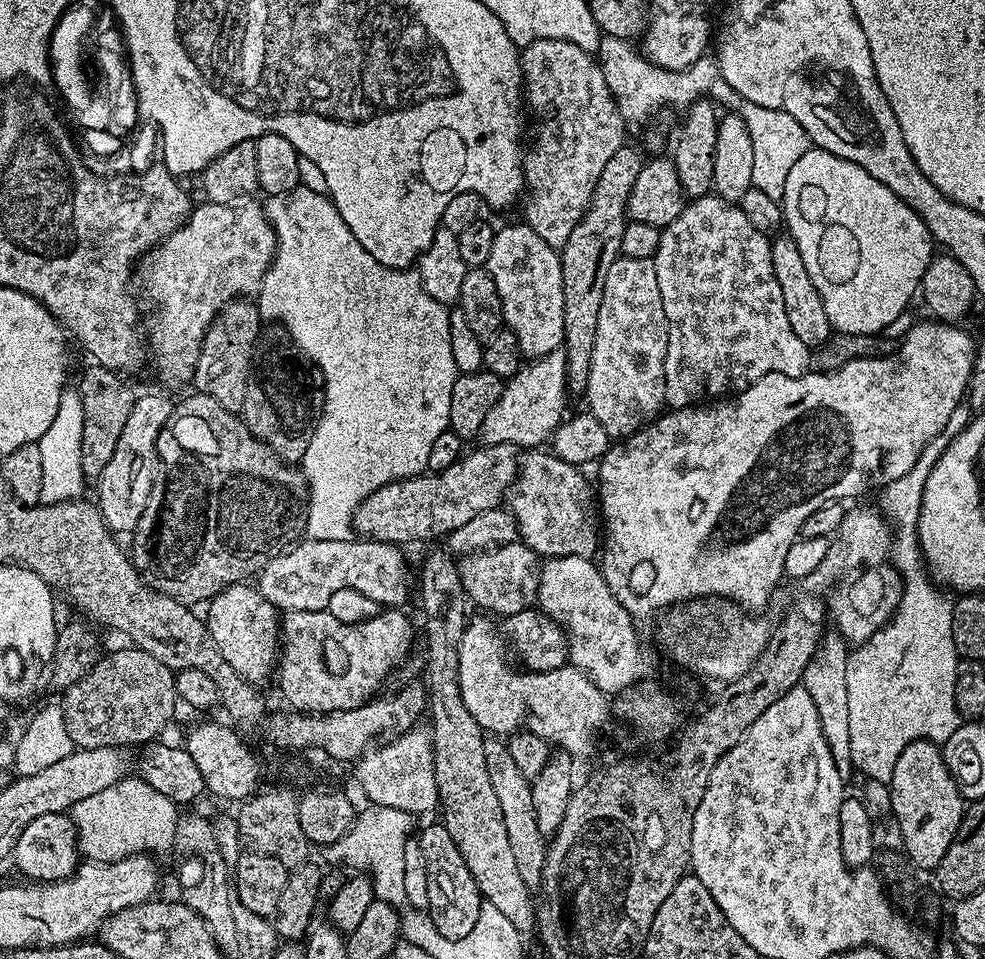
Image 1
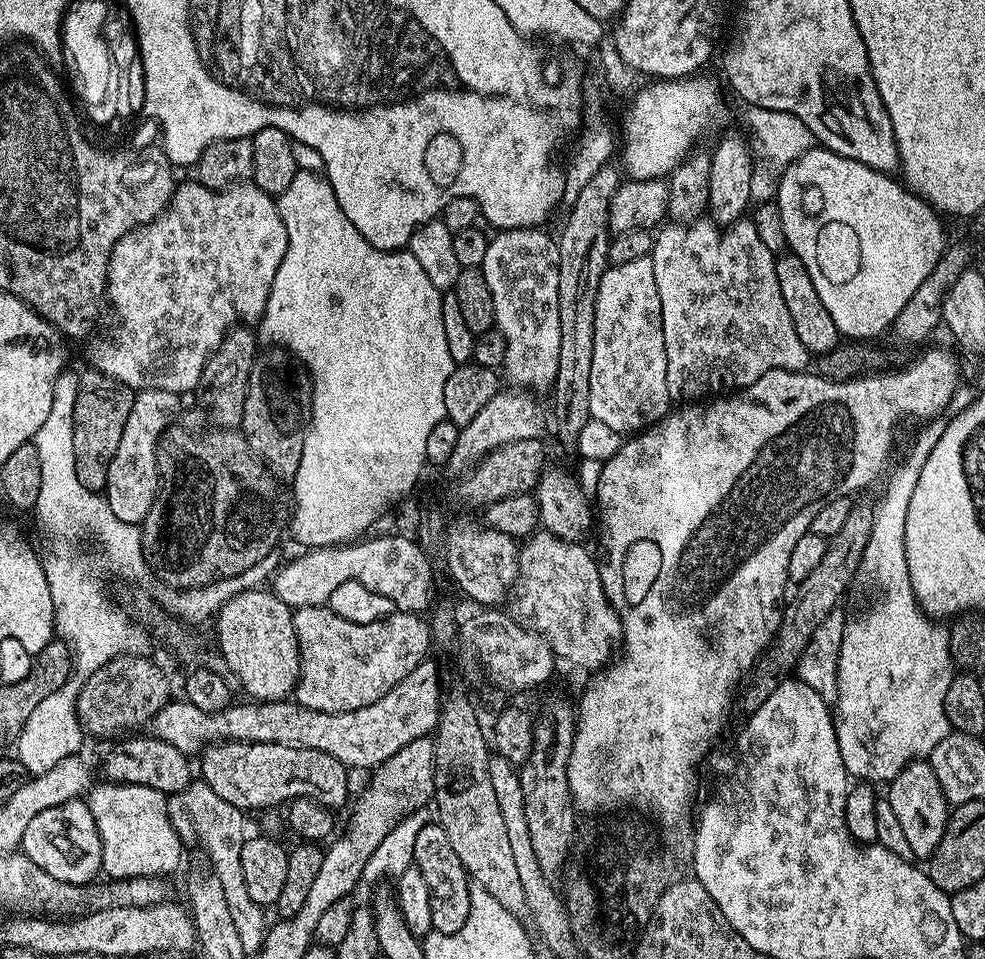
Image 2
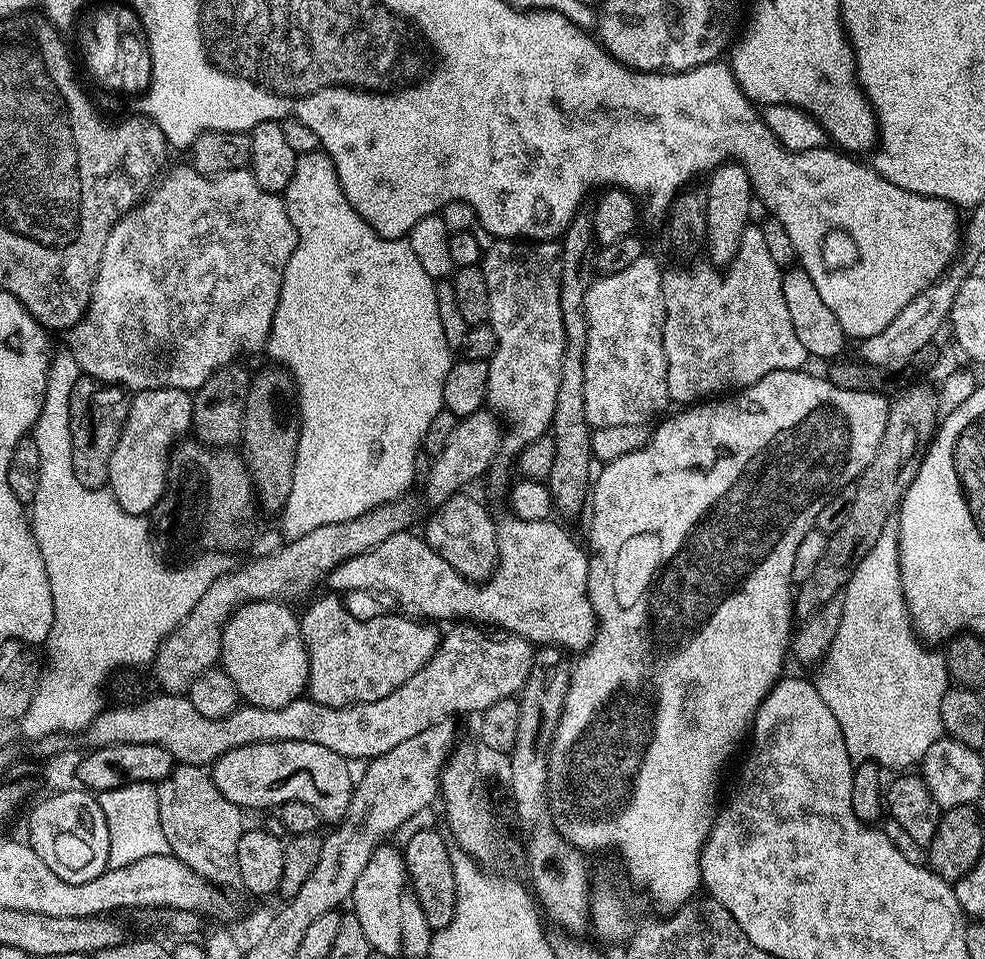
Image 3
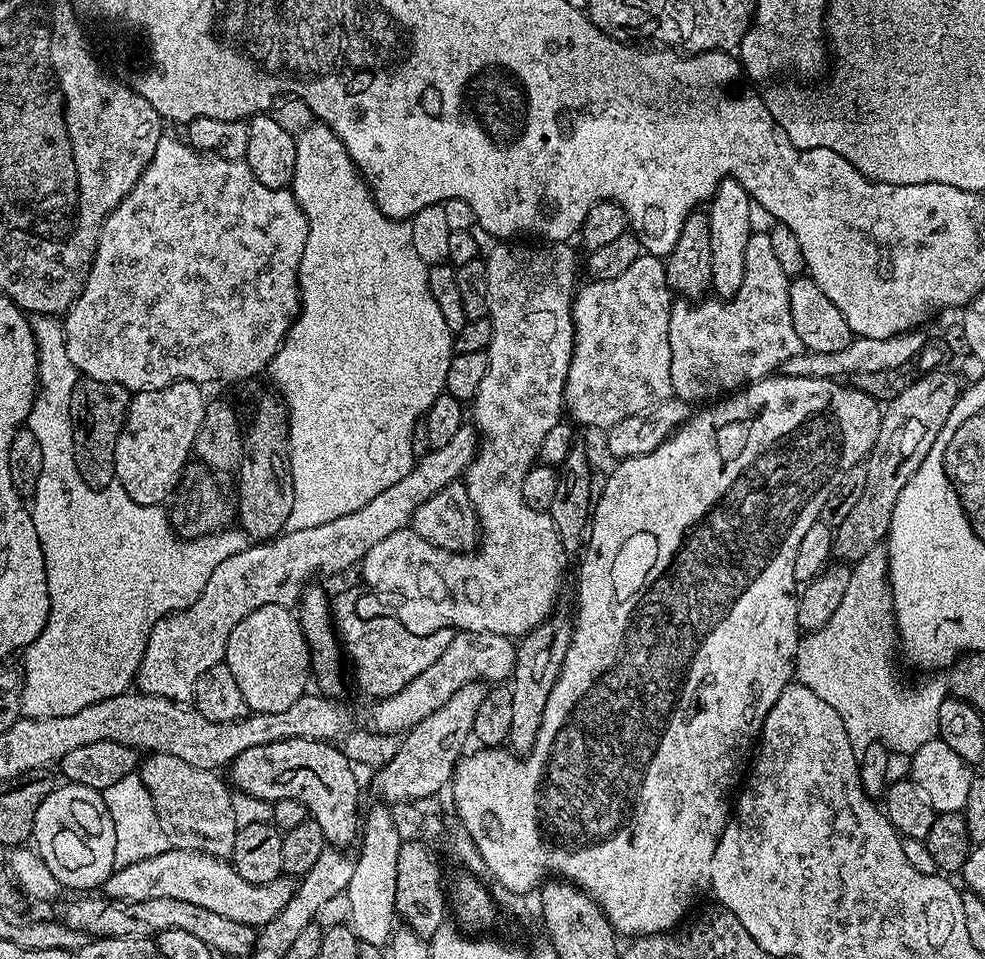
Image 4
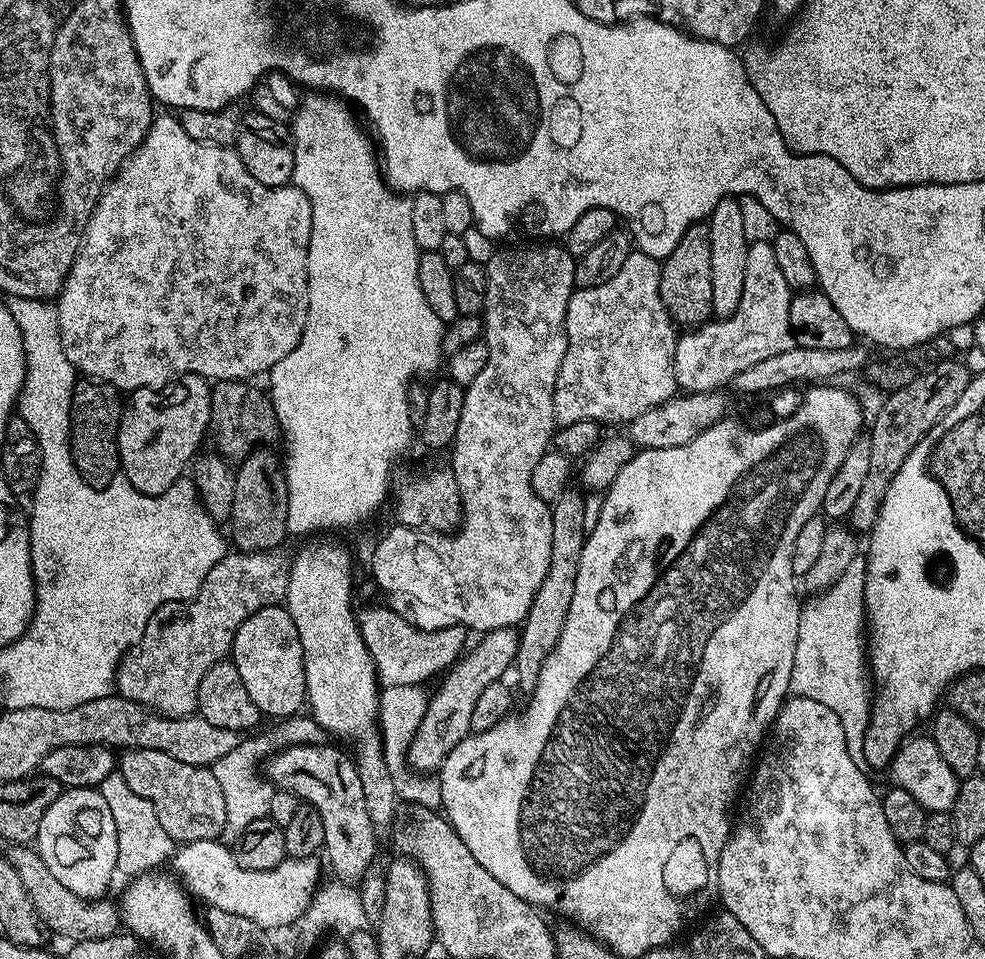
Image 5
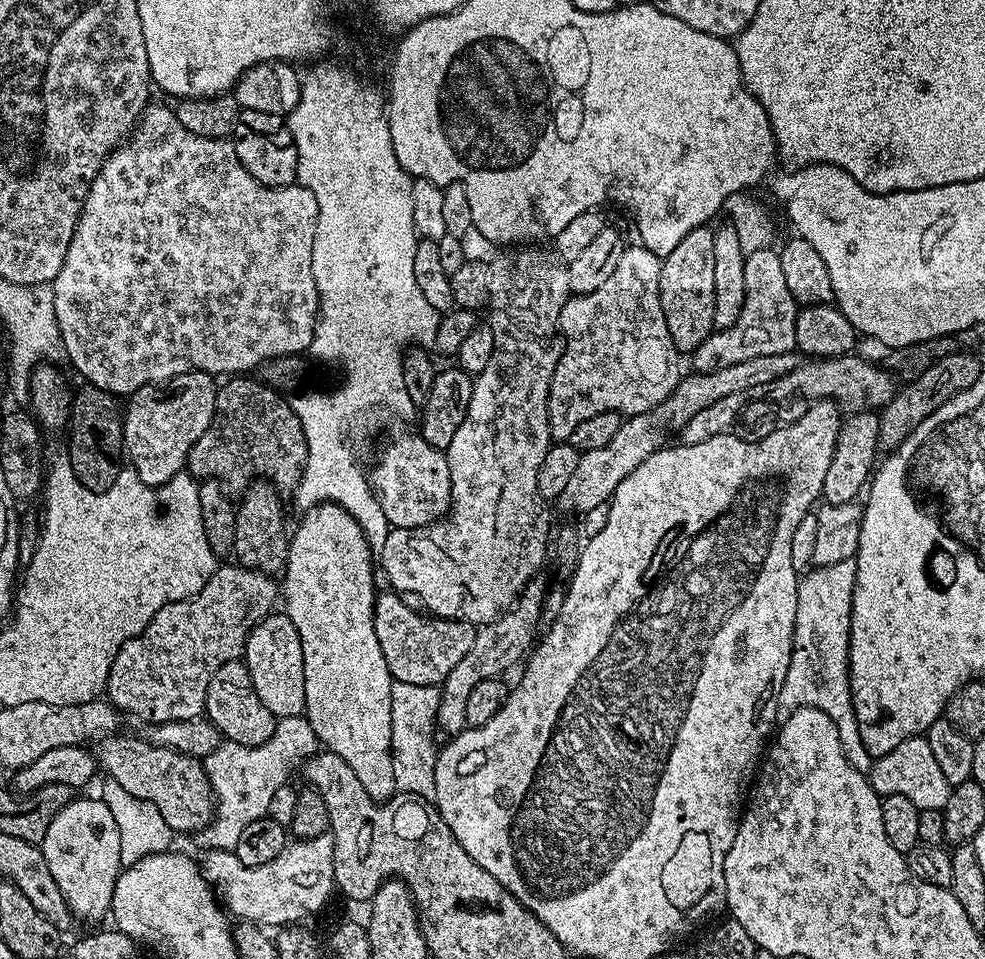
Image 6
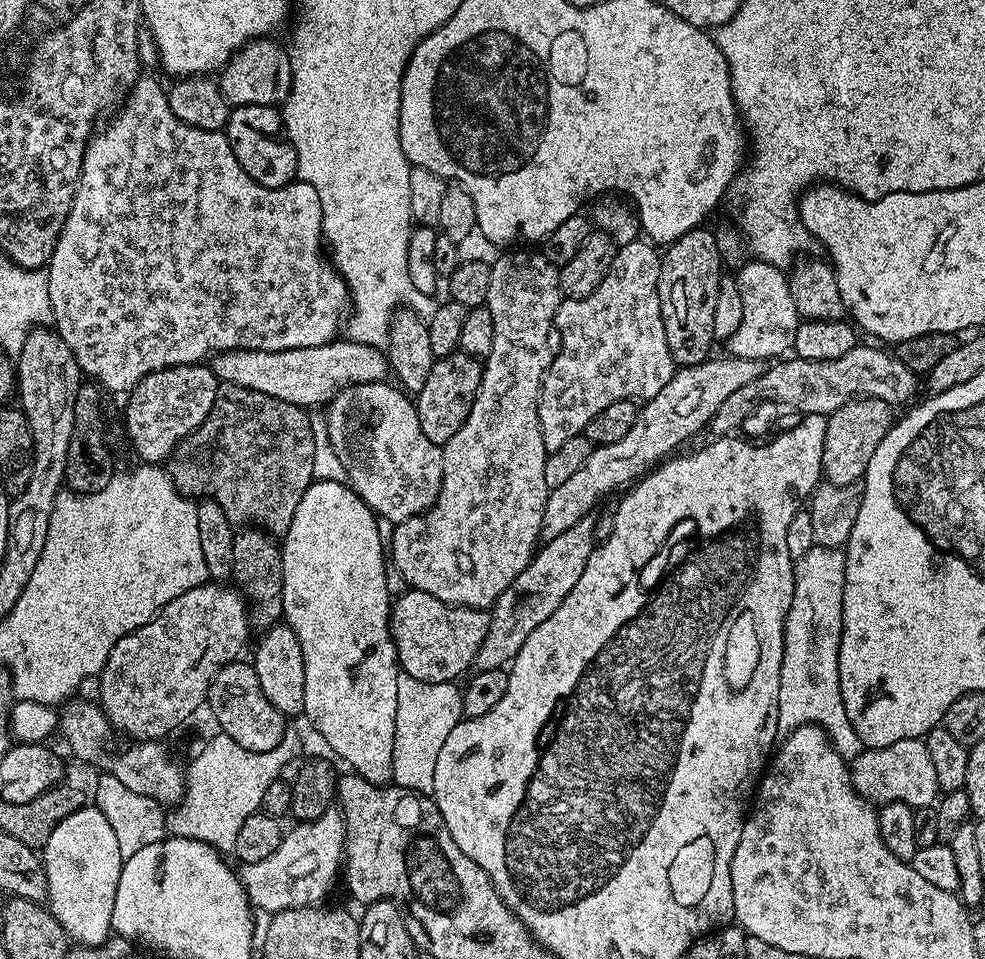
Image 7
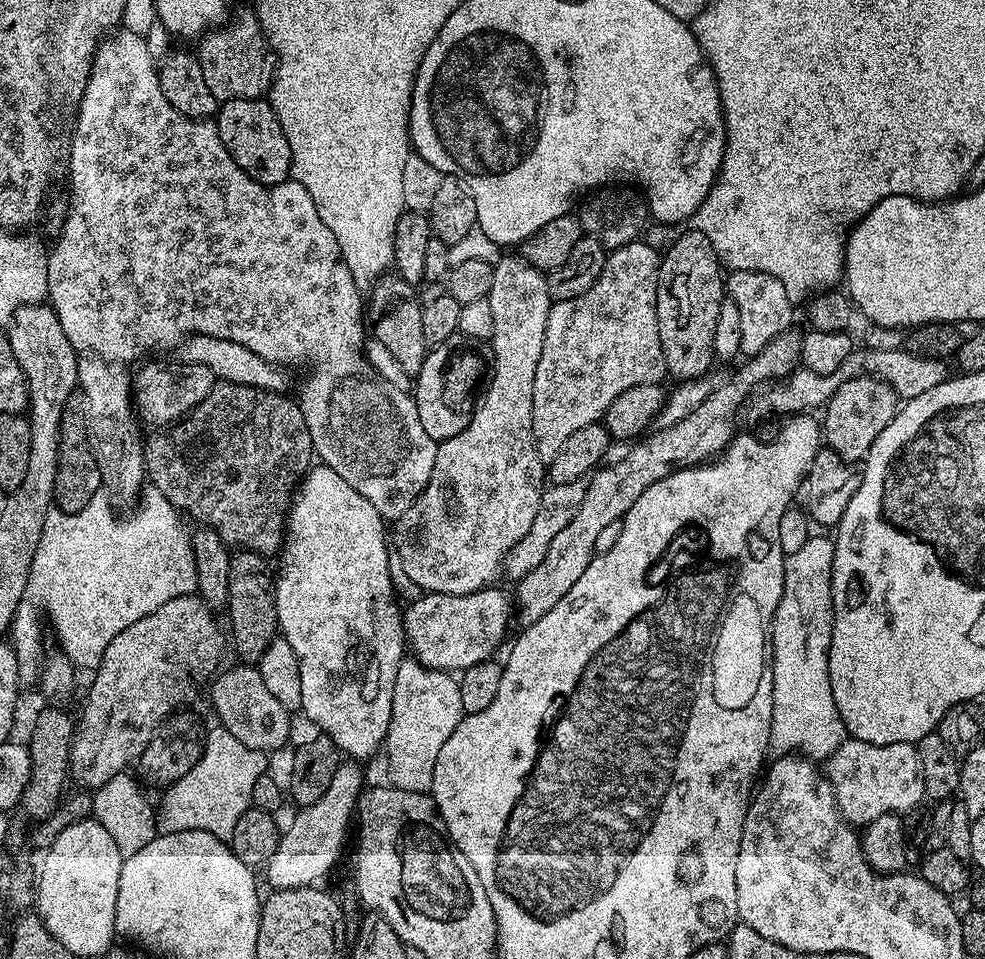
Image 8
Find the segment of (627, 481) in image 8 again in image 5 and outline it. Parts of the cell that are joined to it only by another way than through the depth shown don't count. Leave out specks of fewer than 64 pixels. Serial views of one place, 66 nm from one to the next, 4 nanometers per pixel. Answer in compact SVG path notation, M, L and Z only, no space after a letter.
M499 628L483 633L476 645L443 677L445 679L428 698L428 709L422 718L422 726L418 726L418 734L414 742L410 742L408 751L409 765L417 773L432 774L444 765L444 759L472 732L470 717L474 714L474 705L478 702L482 690L501 679L504 671L511 669L516 663L516 651L520 641L520 633L516 628Z

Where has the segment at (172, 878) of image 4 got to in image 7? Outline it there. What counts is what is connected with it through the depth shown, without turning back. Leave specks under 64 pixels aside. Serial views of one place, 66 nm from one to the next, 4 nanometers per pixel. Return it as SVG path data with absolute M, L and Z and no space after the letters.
M339 807L326 810L320 818L296 822L285 831L278 850L270 854L270 858L262 858L262 862L243 865L238 875L244 883L244 891L248 894L248 902L253 909L269 914L282 910L307 908L321 903L320 900L328 892L332 879L337 879L342 868L344 854L344 816Z

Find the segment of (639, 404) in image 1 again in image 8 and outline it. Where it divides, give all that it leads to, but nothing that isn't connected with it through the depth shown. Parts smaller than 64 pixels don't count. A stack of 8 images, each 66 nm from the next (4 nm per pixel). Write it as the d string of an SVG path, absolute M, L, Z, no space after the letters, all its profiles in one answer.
M643 239L635 240L621 248L614 248L608 252L608 260L604 263L602 274L586 294L569 300L558 300L553 303L550 314L546 318L546 338L542 342L542 358L538 358L538 370L534 370L534 410L532 411L532 425L534 426L534 442L538 450L538 458L545 466L551 464L558 450L562 450L562 442L574 434L574 430L582 430L582 426L597 423L603 417L604 411L622 394L622 390L630 390L630 386L639 384L655 384L663 381L666 376L664 359L662 358L662 342L658 338L658 318L656 317L656 279L660 273L661 253L651 248L651 243L644 244Z

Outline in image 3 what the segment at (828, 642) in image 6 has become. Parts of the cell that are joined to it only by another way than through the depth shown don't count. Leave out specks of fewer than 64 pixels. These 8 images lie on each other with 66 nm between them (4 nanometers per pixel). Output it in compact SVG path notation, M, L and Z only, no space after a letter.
M895 523L885 526L878 542L870 546L870 554L858 562L842 599L842 620L834 642L815 669L818 694L830 706L830 714L838 718L853 762L871 762L884 770L911 769L908 767L919 765L926 750L944 736L940 707L950 677L944 652L925 646L908 616L900 577L900 533Z

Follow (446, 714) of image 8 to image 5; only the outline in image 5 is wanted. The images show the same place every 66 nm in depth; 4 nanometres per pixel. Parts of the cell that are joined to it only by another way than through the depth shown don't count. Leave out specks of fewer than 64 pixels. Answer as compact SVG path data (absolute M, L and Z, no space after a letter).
M421 685L390 686L380 694L380 738L384 741L384 757L386 766L390 766L390 778L394 778L397 797L401 801L409 800L412 804L420 804L421 809L436 810L442 802L442 790L439 779L428 774L413 774L408 762L410 742L418 734L418 726L422 726L422 718L428 709L429 693Z

